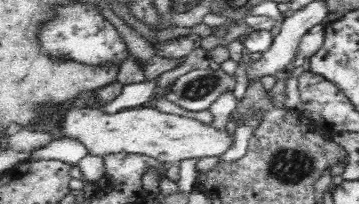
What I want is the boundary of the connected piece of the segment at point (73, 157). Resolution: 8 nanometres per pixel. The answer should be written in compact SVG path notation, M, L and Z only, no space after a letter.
M60 136L50 141L44 148L39 148L32 153L32 159L58 159L72 165L70 174L75 179L82 180L81 170L77 162L88 154L88 149L78 139Z

